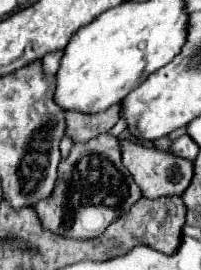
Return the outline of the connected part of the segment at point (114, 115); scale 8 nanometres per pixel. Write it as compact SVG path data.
M119 106L103 112L103 114L93 114L93 116L83 116L83 114L67 114L67 130L65 134L75 142L75 144L85 144L91 138L97 138L99 134L109 132L117 120L119 120Z

